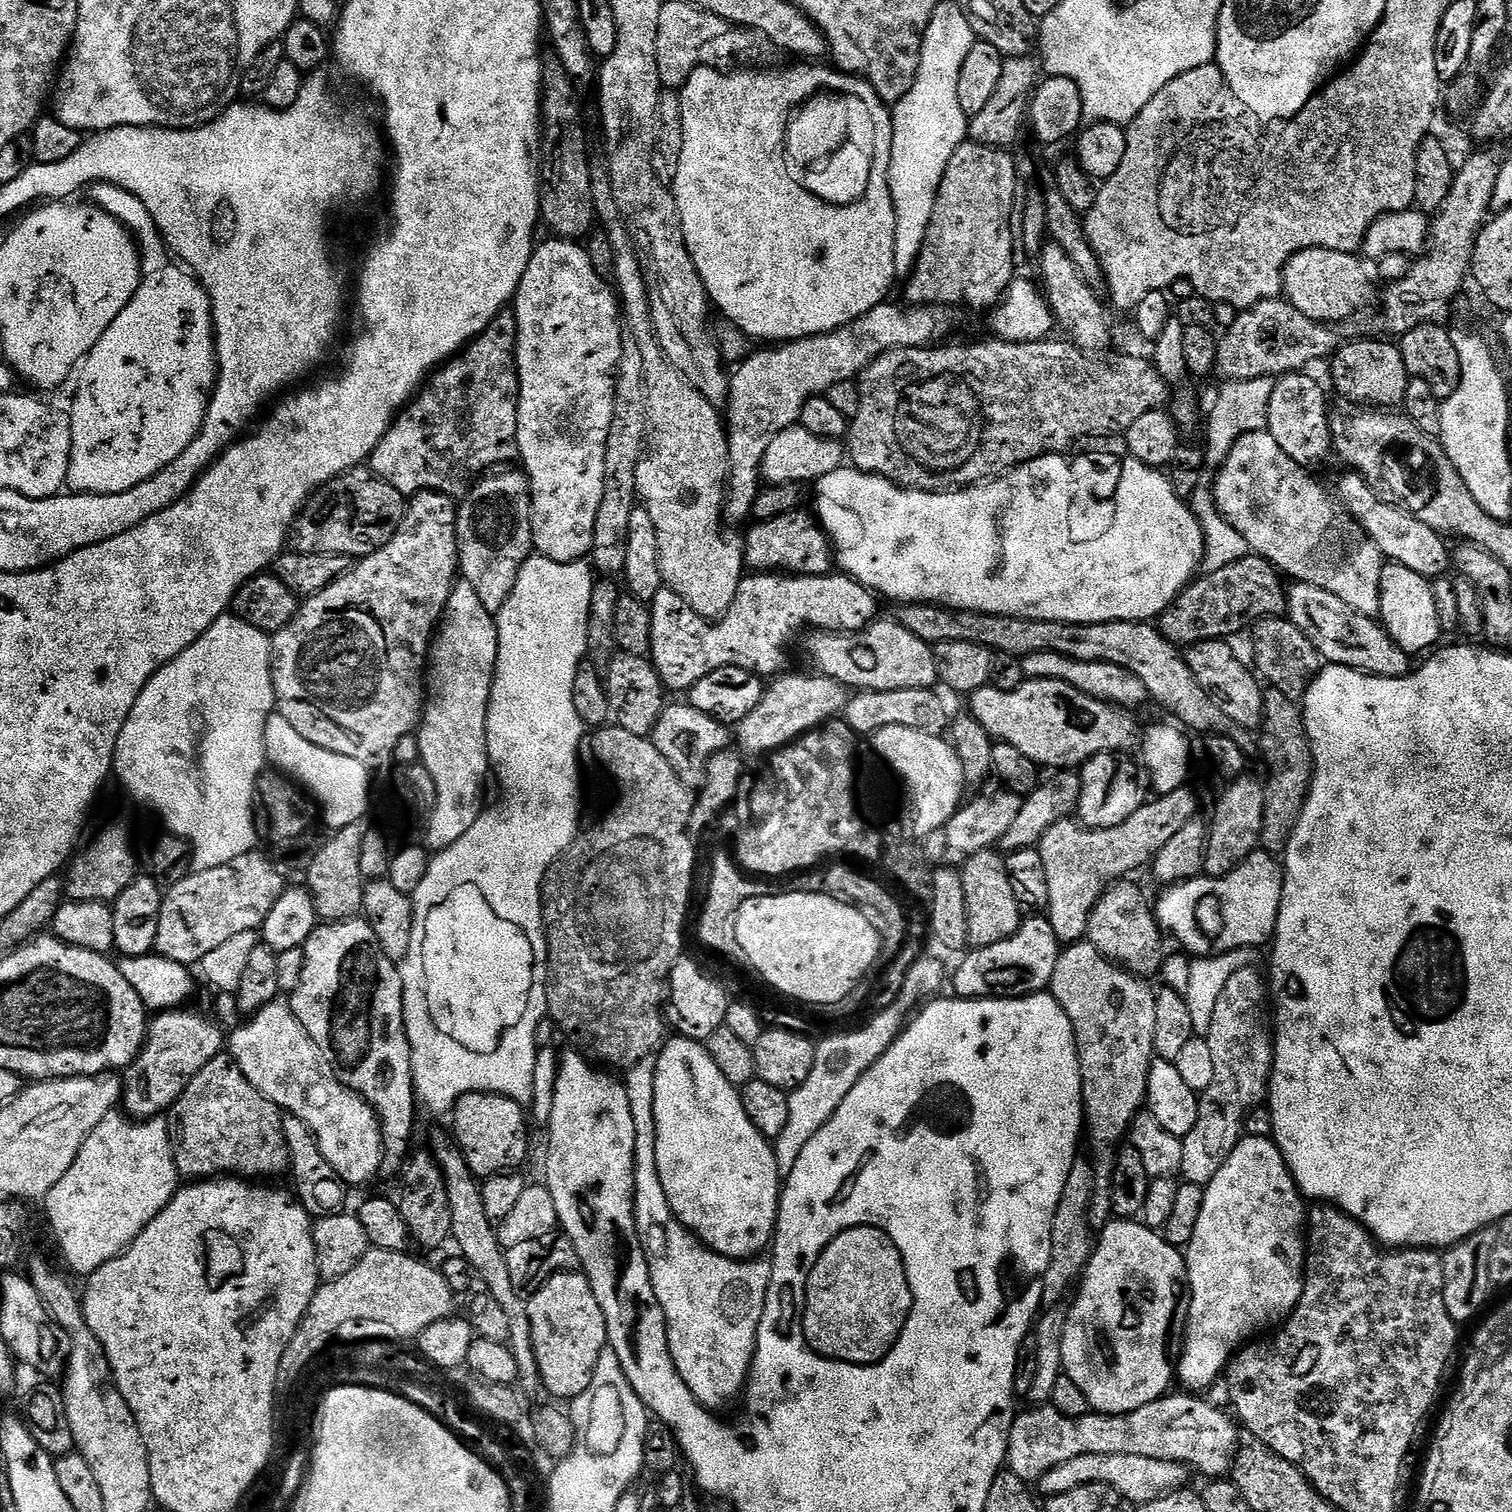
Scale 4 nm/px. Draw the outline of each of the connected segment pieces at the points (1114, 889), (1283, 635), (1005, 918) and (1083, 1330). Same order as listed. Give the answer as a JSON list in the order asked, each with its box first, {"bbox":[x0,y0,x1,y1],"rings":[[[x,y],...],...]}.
[{"bbox":[1087,882,1165,978],"rings":[[[1117,882],[1105,891],[1092,912],[1087,939],[1102,955],[1141,978],[1152,975],[1164,964],[1165,933],[1156,920],[1153,905],[1144,892],[1132,882]]]},{"bbox":[1251,616,1322,698],"rings":[[[1265,616],[1263,620],[1257,620],[1251,632],[1255,671],[1265,681],[1268,679],[1267,683],[1279,692],[1286,692],[1293,698],[1303,697],[1322,667],[1322,657],[1310,638],[1306,638],[1306,634],[1298,630],[1298,626],[1294,626],[1291,620],[1279,616]]]},{"bbox":[960,850,1022,948],"rings":[[[989,850],[967,857],[960,872],[966,894],[966,918],[968,919],[969,945],[985,948],[994,942],[1010,938],[1020,929],[1022,906],[1014,894],[1014,886],[1008,877],[1005,857],[999,851]]]},{"bbox":[1062,1222,1186,1416],"rings":[[[1112,1222],[1116,1224],[1108,1224],[1104,1228],[1104,1233],[1101,1236],[1098,1236],[1098,1239],[1095,1241],[1092,1255],[1088,1258],[1088,1266],[1086,1269],[1086,1275],[1079,1281],[1078,1291],[1075,1293],[1076,1301],[1073,1304],[1070,1304],[1068,1308],[1068,1321],[1066,1322],[1066,1334],[1062,1334],[1062,1362],[1064,1363],[1064,1372],[1070,1378],[1070,1382],[1074,1382],[1074,1386],[1078,1386],[1078,1390],[1082,1390],[1082,1394],[1086,1394],[1086,1402],[1088,1403],[1089,1409],[1093,1413],[1102,1415],[1102,1416],[1117,1416],[1118,1414],[1126,1414],[1127,1412],[1133,1412],[1134,1410],[1138,1410],[1142,1406],[1146,1406],[1150,1402],[1154,1402],[1155,1400],[1159,1400],[1161,1396],[1165,1395],[1169,1391],[1168,1388],[1172,1384],[1174,1384],[1174,1360],[1168,1357],[1168,1339],[1172,1336],[1172,1323],[1176,1320],[1176,1311],[1181,1311],[1182,1308],[1182,1300],[1180,1304],[1180,1288],[1182,1292],[1182,1285],[1186,1280],[1186,1256],[1183,1251],[1177,1245],[1168,1243],[1167,1240],[1164,1239],[1163,1235],[1155,1228],[1147,1228],[1146,1225],[1139,1222]]]}]

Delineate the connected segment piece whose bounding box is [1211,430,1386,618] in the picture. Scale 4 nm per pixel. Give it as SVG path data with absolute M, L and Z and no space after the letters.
M1266 430L1248 432L1238 438L1229 457L1215 473L1216 484L1211 485L1211 490L1217 510L1230 526L1242 534L1255 555L1269 560L1285 577L1293 576L1293 581L1330 590L1330 594L1342 598L1342 602L1359 614L1379 617L1380 583L1385 558L1348 509L1308 472L1311 471L1296 464L1294 458L1290 458L1290 454L1286 454L1286 450L1282 450L1282 446L1278 446Z

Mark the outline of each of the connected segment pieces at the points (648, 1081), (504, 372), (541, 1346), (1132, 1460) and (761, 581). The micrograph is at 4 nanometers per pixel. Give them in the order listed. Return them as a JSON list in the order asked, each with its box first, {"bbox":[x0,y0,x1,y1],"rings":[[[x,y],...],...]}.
[{"bbox":[624,1053,772,1410],"rings":[[[655,1053],[648,1055],[630,1068],[625,1075],[627,1078],[624,1078],[636,1128],[636,1232],[640,1236],[640,1245],[644,1247],[644,1257],[648,1260],[656,1300],[668,1323],[668,1344],[672,1348],[676,1368],[699,1404],[709,1410],[720,1410],[716,1408],[722,1407],[736,1395],[741,1395],[748,1379],[752,1355],[756,1353],[758,1326],[762,1322],[762,1310],[768,1297],[772,1261],[768,1258],[753,1258],[741,1262],[720,1256],[701,1244],[673,1214],[666,1198],[666,1190],[662,1190],[662,1182],[657,1174],[656,1131],[651,1111],[656,1057]]]},{"bbox":[370,310,520,498],"rings":[[[505,310],[499,312],[490,322],[490,326],[486,326],[486,330],[482,330],[482,334],[477,336],[463,351],[453,356],[443,366],[435,369],[423,387],[404,405],[402,411],[386,430],[382,442],[378,442],[378,446],[372,451],[370,467],[373,474],[385,480],[390,486],[394,486],[394,490],[398,490],[405,498],[417,496],[420,492],[440,492],[443,496],[460,498],[489,470],[495,469],[497,466],[507,465],[504,464],[507,460],[515,461],[518,456],[516,435],[518,434],[518,398],[520,397],[520,379],[516,369],[516,313],[512,310]]]},{"bbox":[528,1270,608,1402],"rings":[[[580,1270],[554,1274],[528,1300],[528,1313],[543,1391],[570,1402],[588,1389],[598,1358],[608,1348],[606,1318],[588,1277]]]},{"bbox":[1038,1454,1190,1506],"rings":[[[1082,1454],[1082,1458],[1070,1458],[1070,1462],[1062,1462],[1062,1466],[1054,1466],[1038,1482],[1038,1492],[1047,1498],[1054,1494],[1066,1494],[1078,1486],[1087,1484],[1105,1484],[1114,1486],[1118,1494],[1133,1506],[1149,1504],[1159,1496],[1167,1496],[1169,1492],[1179,1492],[1185,1487],[1190,1469],[1186,1464],[1173,1460],[1158,1458],[1142,1458],[1138,1454]]]},{"bbox":[650,574,877,694],"rings":[[[748,574],[723,618],[715,622],[698,616],[685,600],[667,586],[651,601],[652,650],[650,659],[665,689],[680,694],[719,668],[741,668],[761,678],[783,673],[784,643],[799,628],[826,632],[856,632],[877,619],[875,592],[843,574],[794,576],[791,574]]]}]

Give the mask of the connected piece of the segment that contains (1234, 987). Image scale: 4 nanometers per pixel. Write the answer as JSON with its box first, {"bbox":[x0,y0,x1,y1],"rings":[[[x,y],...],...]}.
{"bbox":[1182,966,1274,1186],"rings":[[[1249,966],[1238,970],[1226,982],[1214,1006],[1212,1025],[1206,1039],[1210,1054],[1214,1054],[1214,1082],[1199,1097],[1200,1109],[1194,1130],[1186,1134],[1182,1176],[1187,1183],[1207,1186],[1214,1174],[1236,1149],[1236,1143],[1246,1132],[1248,1113],[1268,1095],[1268,1080],[1272,1077],[1272,1042],[1274,1020],[1270,1015],[1270,988]]]}

